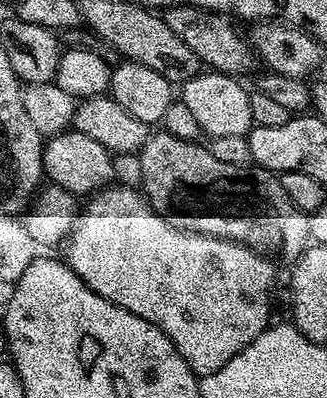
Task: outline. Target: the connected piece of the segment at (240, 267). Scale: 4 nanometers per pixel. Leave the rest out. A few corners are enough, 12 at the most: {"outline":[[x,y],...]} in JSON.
{"outline":[[137,187],[85,201],[64,262],[195,376],[271,323],[273,263]]}

